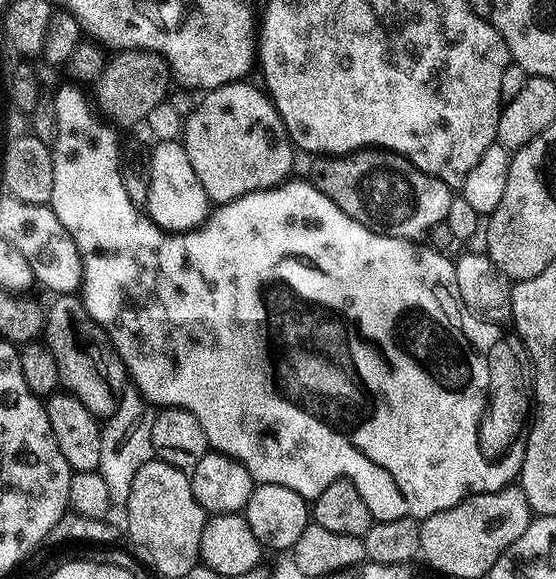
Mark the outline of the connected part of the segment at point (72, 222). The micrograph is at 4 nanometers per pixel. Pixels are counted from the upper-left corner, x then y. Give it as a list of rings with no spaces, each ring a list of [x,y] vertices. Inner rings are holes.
[[[63,84],[63,85],[60,85],[60,86],[59,86],[59,87],[58,87],[58,89],[57,89],[57,90],[56,90],[56,92],[55,92],[55,102],[56,102],[56,110],[57,110],[57,136],[56,136],[56,140],[55,140],[55,142],[54,142],[54,143],[53,143],[53,145],[52,145],[52,146],[51,146],[51,155],[52,155],[52,156],[53,156],[53,196],[52,196],[52,197],[51,197],[51,201],[50,201],[50,203],[49,203],[49,205],[50,205],[50,208],[51,208],[51,210],[52,210],[52,212],[53,212],[53,213],[54,213],[54,214],[55,214],[55,215],[56,215],[56,216],[57,216],[57,220],[61,220],[61,224],[62,224],[62,225],[63,225],[63,227],[64,227],[64,228],[65,228],[65,232],[69,232],[69,236],[73,236],[73,244],[77,244],[77,252],[78,252],[78,253],[79,253],[79,255],[80,255],[80,256],[81,256],[81,264],[82,264],[82,265],[83,265],[83,284],[82,284],[82,287],[81,287],[81,301],[82,301],[82,304],[83,304],[83,307],[84,307],[84,308],[85,308],[85,309],[86,309],[86,310],[87,310],[87,311],[88,311],[88,312],[89,312],[89,316],[93,316],[93,320],[94,320],[94,321],[95,321],[95,322],[96,322],[96,323],[97,323],[97,324],[98,324],[98,325],[99,325],[99,326],[100,326],[100,327],[101,327],[101,329],[102,329],[102,330],[103,330],[103,331],[104,331],[104,332],[106,332],[106,333],[107,333],[107,335],[108,335],[108,336],[109,336],[109,340],[110,340],[110,341],[111,341],[111,343],[112,343],[112,344],[114,344],[114,346],[115,346],[115,350],[116,350],[116,351],[117,351],[117,352],[118,352],[118,353],[119,353],[119,359],[121,359],[121,361],[122,361],[122,362],[123,362],[123,367],[125,367],[125,369],[127,369],[127,376],[128,376],[128,379],[130,379],[130,381],[131,381],[131,382],[132,382],[132,383],[133,383],[133,386],[134,386],[134,389],[136,389],[136,390],[138,390],[138,391],[139,391],[139,393],[140,393],[140,395],[142,395],[142,397],[144,397],[144,398],[146,398],[146,399],[147,399],[147,401],[148,401],[148,403],[150,403],[150,405],[151,405],[151,406],[152,406],[152,407],[155,407],[155,408],[170,408],[170,407],[172,407],[172,406],[176,406],[176,407],[177,407],[177,408],[181,408],[181,409],[182,409],[182,410],[188,410],[188,411],[189,411],[189,412],[193,412],[193,416],[197,416],[197,420],[201,420],[201,428],[205,428],[205,436],[206,436],[206,437],[207,437],[207,445],[208,445],[208,447],[210,447],[210,449],[211,449],[211,450],[212,450],[212,451],[215,451],[215,452],[218,452],[218,453],[221,453],[221,454],[227,454],[227,455],[228,455],[228,456],[230,456],[230,457],[231,457],[231,458],[232,458],[232,459],[233,459],[233,460],[237,460],[237,461],[238,461],[238,462],[239,462],[239,463],[240,463],[240,464],[241,464],[241,465],[243,465],[243,466],[244,466],[244,467],[245,467],[245,468],[246,468],[246,470],[248,470],[248,471],[249,471],[249,473],[250,473],[250,474],[251,474],[251,476],[252,476],[252,478],[254,478],[254,479],[255,479],[255,481],[256,481],[256,483],[260,483],[260,482],[264,482],[264,483],[265,483],[265,484],[281,484],[281,488],[293,488],[293,492],[297,492],[297,496],[301,496],[301,497],[302,497],[302,498],[306,498],[306,499],[308,499],[308,500],[314,500],[314,499],[315,499],[315,498],[316,498],[316,497],[317,497],[317,496],[321,496],[321,492],[325,492],[325,488],[329,488],[329,484],[333,484],[333,483],[334,483],[334,482],[336,482],[336,481],[337,481],[337,480],[338,480],[338,479],[339,479],[339,478],[348,478],[348,479],[349,479],[349,481],[350,481],[350,482],[351,482],[351,483],[352,483],[352,484],[353,484],[353,485],[355,485],[355,487],[356,487],[356,488],[357,488],[357,489],[358,489],[358,490],[359,490],[359,491],[360,491],[360,492],[361,492],[361,496],[365,496],[365,504],[369,504],[369,512],[370,512],[370,513],[371,513],[371,517],[372,517],[372,519],[374,519],[374,521],[376,521],[376,522],[384,522],[384,521],[385,521],[385,520],[401,520],[401,519],[402,519],[402,518],[417,518],[417,519],[420,519],[420,520],[422,520],[422,519],[424,519],[424,518],[428,518],[428,517],[429,517],[429,516],[433,516],[433,515],[434,515],[434,514],[436,514],[436,513],[437,513],[437,512],[441,512],[441,511],[442,511],[442,510],[444,510],[444,509],[445,509],[445,508],[453,508],[453,507],[454,507],[454,506],[455,506],[455,505],[456,505],[456,504],[458,504],[458,503],[459,503],[459,502],[460,502],[460,501],[461,501],[461,500],[465,500],[465,499],[466,499],[466,498],[468,498],[468,496],[469,496],[469,495],[470,495],[470,494],[484,494],[484,493],[485,493],[485,492],[497,492],[497,491],[498,491],[498,490],[503,490],[503,489],[505,489],[505,487],[506,487],[506,486],[510,486],[510,485],[512,485],[512,483],[514,483],[514,482],[515,482],[515,481],[516,481],[516,479],[518,479],[518,476],[519,476],[519,469],[520,469],[520,468],[521,468],[521,464],[522,464],[522,463],[523,463],[523,457],[524,457],[524,456],[525,456],[525,448],[526,448],[526,447],[527,447],[527,443],[526,443],[526,441],[525,441],[525,438],[524,438],[524,435],[523,435],[523,433],[524,433],[524,430],[525,430],[525,419],[526,419],[526,418],[527,418],[527,417],[528,417],[528,414],[529,414],[529,394],[528,394],[528,391],[527,391],[527,394],[526,394],[526,392],[525,392],[525,391],[523,391],[523,386],[522,386],[522,384],[521,384],[521,383],[519,383],[519,382],[495,382],[495,381],[497,381],[497,380],[498,380],[498,378],[499,378],[499,377],[501,377],[501,376],[502,376],[502,374],[503,374],[503,369],[505,369],[505,368],[506,368],[506,366],[507,366],[507,362],[506,362],[506,360],[505,360],[505,359],[503,359],[503,358],[502,358],[502,356],[501,356],[501,355],[499,355],[499,349],[501,349],[501,348],[502,348],[502,346],[503,346],[503,334],[502,334],[502,332],[501,332],[501,331],[499,331],[499,330],[502,330],[502,329],[500,329],[500,327],[499,327],[499,326],[498,326],[498,325],[496,325],[496,323],[494,323],[494,322],[485,322],[485,321],[483,321],[483,319],[482,319],[482,318],[479,318],[479,317],[477,317],[477,316],[476,316],[476,315],[475,315],[475,314],[474,314],[474,312],[472,312],[472,310],[470,310],[470,308],[469,308],[469,307],[468,307],[468,306],[467,306],[467,305],[466,305],[466,304],[465,304],[465,300],[461,300],[461,288],[457,288],[457,272],[456,272],[456,271],[455,271],[455,264],[454,264],[454,261],[452,261],[452,259],[451,259],[451,258],[450,258],[450,257],[449,257],[449,258],[448,258],[448,259],[447,259],[447,258],[446,258],[446,256],[445,256],[445,255],[443,255],[443,254],[438,254],[438,252],[437,252],[437,251],[435,251],[435,250],[430,250],[430,248],[429,248],[429,247],[427,247],[427,246],[419,246],[419,245],[423,245],[423,244],[416,244],[416,243],[415,243],[415,242],[414,242],[414,241],[411,241],[411,240],[408,240],[408,239],[405,239],[405,238],[390,238],[390,237],[389,237],[389,235],[388,235],[388,234],[378,234],[378,233],[377,233],[377,232],[373,232],[373,231],[372,231],[372,230],[370,230],[370,229],[369,229],[369,228],[365,228],[365,224],[357,224],[357,220],[353,220],[353,219],[352,219],[352,218],[350,218],[350,217],[349,217],[349,216],[345,216],[345,212],[341,212],[341,208],[337,208],[337,204],[333,204],[333,200],[329,200],[329,196],[325,196],[325,192],[321,192],[321,191],[320,191],[320,190],[318,190],[318,188],[316,188],[316,187],[315,187],[315,185],[313,185],[313,184],[312,184],[312,182],[310,182],[310,181],[309,181],[309,180],[303,180],[303,182],[295,182],[295,181],[296,181],[296,180],[288,180],[288,181],[285,181],[285,182],[280,182],[280,183],[279,183],[279,185],[278,185],[278,186],[271,186],[271,187],[269,187],[269,189],[267,189],[267,190],[258,190],[258,191],[257,191],[257,192],[253,192],[253,193],[252,193],[252,194],[246,194],[246,195],[245,195],[245,196],[241,196],[241,197],[240,197],[240,198],[238,198],[238,199],[237,199],[237,200],[233,200],[233,201],[232,201],[232,202],[225,202],[225,203],[222,203],[222,204],[219,204],[219,205],[216,205],[216,206],[215,206],[215,207],[214,207],[214,209],[212,209],[212,210],[211,210],[211,211],[210,211],[210,213],[208,213],[208,215],[207,215],[207,218],[206,218],[206,220],[204,220],[204,222],[203,222],[203,225],[201,225],[201,226],[198,226],[198,227],[197,227],[197,229],[195,229],[195,230],[184,230],[184,231],[183,231],[183,233],[181,233],[181,234],[172,234],[172,233],[170,233],[170,232],[168,232],[168,231],[166,231],[166,230],[162,230],[162,229],[161,229],[161,228],[160,228],[160,227],[159,227],[159,226],[158,226],[158,225],[157,225],[157,224],[156,224],[156,222],[154,222],[154,221],[153,221],[153,220],[152,220],[152,218],[148,218],[148,217],[147,217],[147,215],[146,215],[146,213],[144,213],[144,211],[143,211],[143,210],[142,210],[142,209],[140,209],[140,207],[139,207],[139,206],[138,206],[138,205],[132,205],[132,203],[131,203],[131,200],[130,200],[130,198],[129,198],[129,195],[128,195],[128,193],[126,193],[126,192],[125,192],[125,189],[124,189],[124,185],[123,185],[123,183],[122,183],[122,172],[121,172],[121,170],[120,170],[120,157],[121,157],[121,149],[120,149],[120,150],[119,150],[119,138],[118,138],[118,136],[117,136],[117,135],[115,135],[115,134],[114,134],[114,132],[115,132],[115,133],[116,133],[116,131],[115,131],[115,130],[114,130],[114,129],[112,129],[112,127],[111,127],[111,126],[110,126],[110,125],[108,125],[108,123],[107,123],[107,122],[106,122],[106,121],[104,121],[104,119],[103,119],[103,118],[102,118],[102,117],[100,117],[100,115],[99,115],[99,114],[98,114],[98,113],[96,113],[96,111],[95,111],[95,110],[94,110],[94,109],[93,109],[93,106],[92,106],[92,103],[91,103],[91,102],[90,102],[90,101],[89,101],[89,98],[88,98],[88,95],[87,95],[87,98],[86,98],[86,96],[85,96],[85,95],[83,95],[83,94],[82,94],[82,92],[81,92],[81,91],[79,91],[79,90],[82,90],[82,89],[80,89],[80,87],[79,87],[79,86],[78,86],[78,85],[75,85],[75,84],[66,84],[66,85],[67,85],[67,86],[65,86],[65,84]]]

